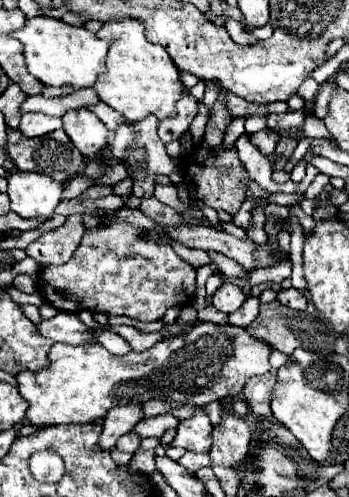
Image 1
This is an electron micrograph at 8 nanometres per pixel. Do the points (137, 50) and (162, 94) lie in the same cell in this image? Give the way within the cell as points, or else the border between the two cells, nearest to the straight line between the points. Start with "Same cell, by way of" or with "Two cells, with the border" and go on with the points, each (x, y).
Same cell, by way of (146, 75)

